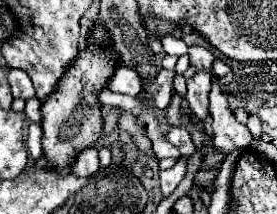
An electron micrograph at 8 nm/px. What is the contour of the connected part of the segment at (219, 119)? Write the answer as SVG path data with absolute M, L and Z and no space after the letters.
M213 79L213 89L209 93L209 101L211 101L211 119L213 119L213 149L223 153L223 159L227 155L231 155L233 151L239 151L241 147L249 147L251 141L255 139L251 135L251 131L237 123L235 115L229 111L229 105L227 105L227 97L221 93L219 85L217 85L217 79Z

